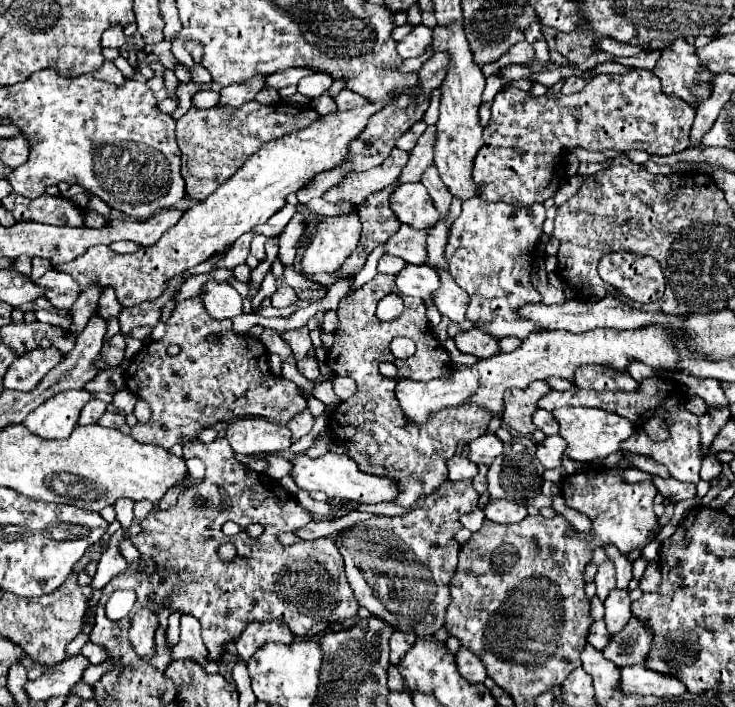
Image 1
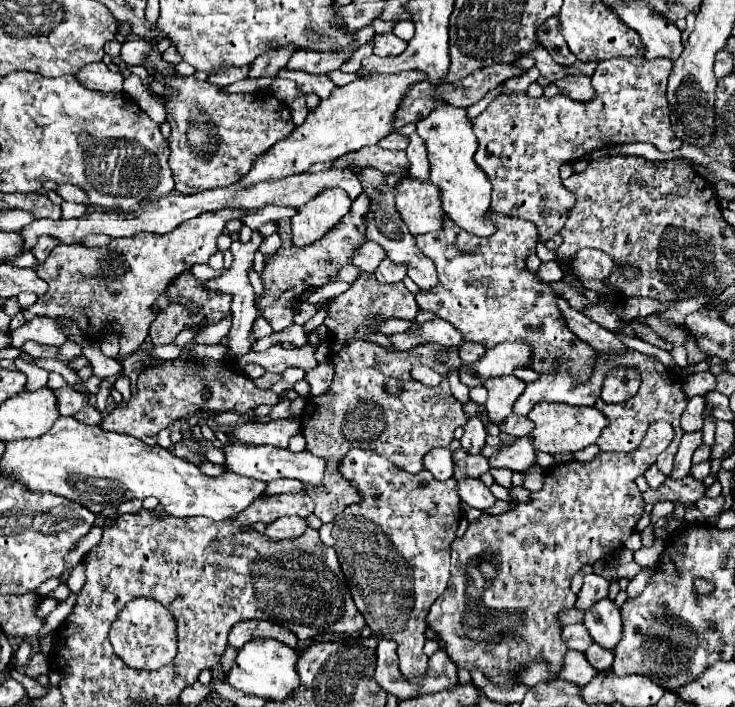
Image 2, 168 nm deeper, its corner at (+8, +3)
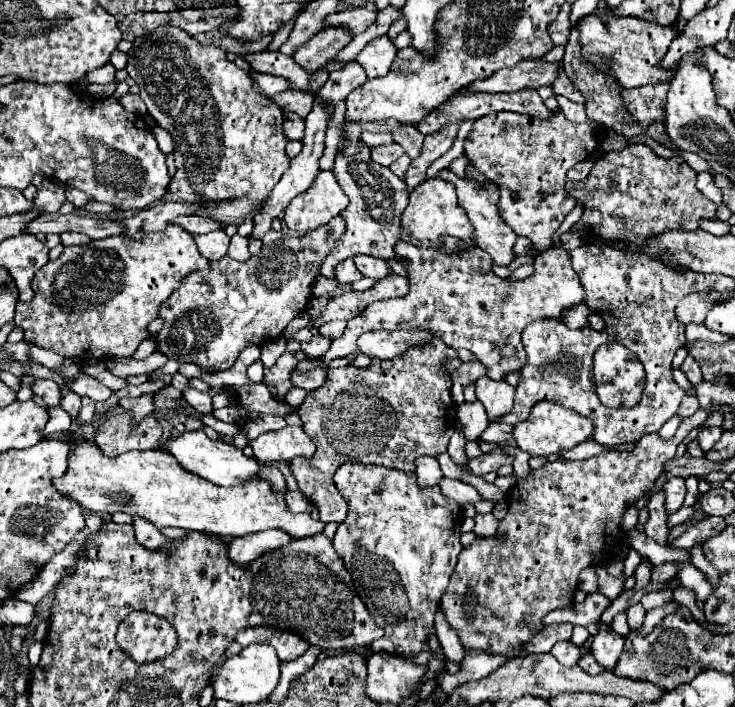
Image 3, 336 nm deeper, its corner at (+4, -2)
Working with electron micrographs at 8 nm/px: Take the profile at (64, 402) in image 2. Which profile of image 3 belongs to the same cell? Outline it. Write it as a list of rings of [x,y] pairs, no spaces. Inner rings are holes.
[[[36,379],[36,381],[32,383],[32,391],[34,391],[34,395],[42,397],[48,407],[60,405],[62,393],[60,393],[60,387],[58,387],[52,379]]]

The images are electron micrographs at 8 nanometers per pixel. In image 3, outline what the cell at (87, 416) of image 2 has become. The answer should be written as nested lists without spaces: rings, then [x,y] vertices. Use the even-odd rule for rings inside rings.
[[[66,393],[66,395],[60,399],[60,407],[62,407],[72,419],[76,419],[76,415],[78,415],[78,411],[80,411],[80,395],[76,395],[76,393]]]

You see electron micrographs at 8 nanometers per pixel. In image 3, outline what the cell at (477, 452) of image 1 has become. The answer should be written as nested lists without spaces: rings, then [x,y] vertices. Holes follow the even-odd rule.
[[[462,403],[456,407],[456,417],[462,423],[462,431],[468,441],[478,441],[478,435],[488,427],[488,415],[482,407],[482,403]]]

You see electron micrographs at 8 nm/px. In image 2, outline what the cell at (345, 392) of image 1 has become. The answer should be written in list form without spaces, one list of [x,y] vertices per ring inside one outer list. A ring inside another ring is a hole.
[[[322,362],[314,370],[306,372],[306,380],[310,384],[310,394],[308,396],[320,396],[320,394],[328,392],[328,388],[332,384],[332,378],[334,378],[334,366],[330,362]]]

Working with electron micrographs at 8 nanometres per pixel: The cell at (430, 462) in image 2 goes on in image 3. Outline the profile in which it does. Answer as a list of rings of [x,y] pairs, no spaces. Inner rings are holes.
[[[418,457],[416,461],[416,483],[418,487],[432,487],[438,485],[438,479],[442,479],[440,465],[434,457]]]

